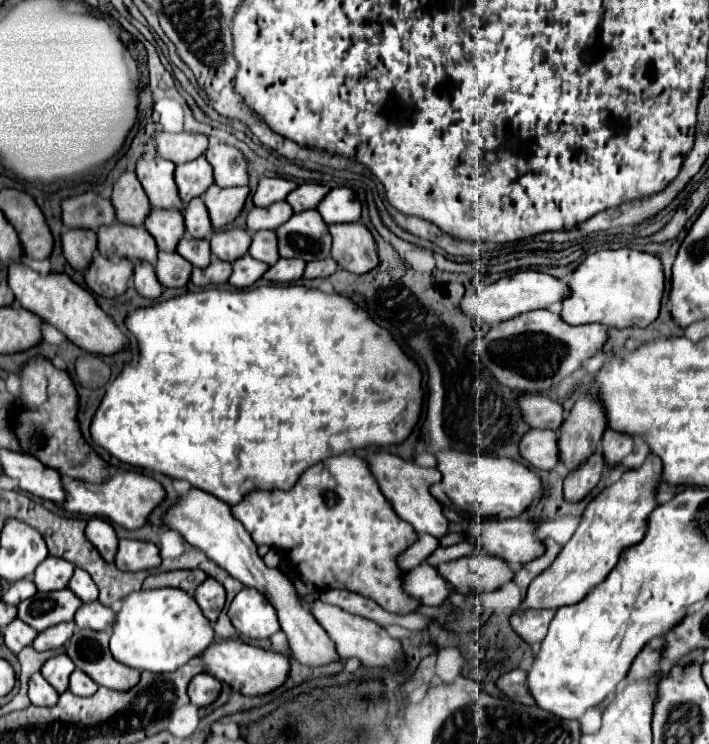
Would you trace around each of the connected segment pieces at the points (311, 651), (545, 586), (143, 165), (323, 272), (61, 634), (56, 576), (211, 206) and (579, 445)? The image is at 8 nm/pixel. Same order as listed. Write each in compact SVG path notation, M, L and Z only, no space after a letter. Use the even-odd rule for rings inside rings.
M192 489L188 495L182 495L180 501L166 513L164 521L170 529L176 529L192 547L200 549L202 553L206 553L206 557L210 557L214 563L226 569L234 579L242 581L246 587L258 589L268 597L268 601L276 607L280 627L290 643L290 653L298 659L298 663L306 667L322 667L340 659L326 631L320 627L320 623L316 623L308 607L302 605L294 585L284 577L284 573L280 573L278 569L268 569L264 561L258 557L256 543L252 541L248 531L244 531L244 527L232 517L230 505L206 491Z
M648 453L646 461L638 469L624 471L618 483L598 493L588 503L576 533L562 547L554 563L530 583L526 597L520 603L520 611L560 609L564 605L578 603L580 599L584 599L584 595L588 595L588 591L592 591L592 587L602 583L608 577L608 573L616 567L620 553L626 547L636 545L638 539L646 535L648 517L658 507L656 493L660 477L662 477L660 457Z
M156 157L152 161L140 159L136 165L136 175L152 207L156 209L178 209L178 211L184 209L174 183L174 167L176 167L174 163L162 157Z
M332 257L324 259L324 261L312 261L306 265L306 273L304 279L316 279L316 277L330 277L334 271L338 269L338 265L334 263Z
M60 623L56 627L50 627L48 631L42 631L38 633L36 641L32 643L32 647L36 651L48 651L48 649L58 649L58 647L64 647L68 643L68 639L72 637L74 633L74 627L76 623Z
M46 557L34 573L34 583L40 593L66 589L70 577L74 573L74 565L60 557Z
M216 183L202 195L204 205L208 207L210 221L214 229L224 229L242 213L244 203L250 195L250 187L230 187L222 189Z
M592 393L578 399L558 431L562 463L570 471L578 469L596 451L604 429L604 409L592 399Z

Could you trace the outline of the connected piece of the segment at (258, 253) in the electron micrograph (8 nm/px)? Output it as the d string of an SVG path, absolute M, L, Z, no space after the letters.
M256 231L252 237L252 245L248 251L254 259L260 259L268 265L276 263L280 259L278 255L278 243L274 231Z

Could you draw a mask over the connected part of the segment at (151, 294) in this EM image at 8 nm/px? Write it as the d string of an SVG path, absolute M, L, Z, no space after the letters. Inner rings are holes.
M146 261L134 263L134 287L146 299L158 299L162 295L162 285L156 279L154 265L150 265Z

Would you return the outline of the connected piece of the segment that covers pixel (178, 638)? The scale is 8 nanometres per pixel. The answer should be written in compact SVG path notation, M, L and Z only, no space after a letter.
M182 589L134 591L124 599L110 637L110 651L116 661L152 673L172 673L214 641L214 629L204 619L198 603Z

